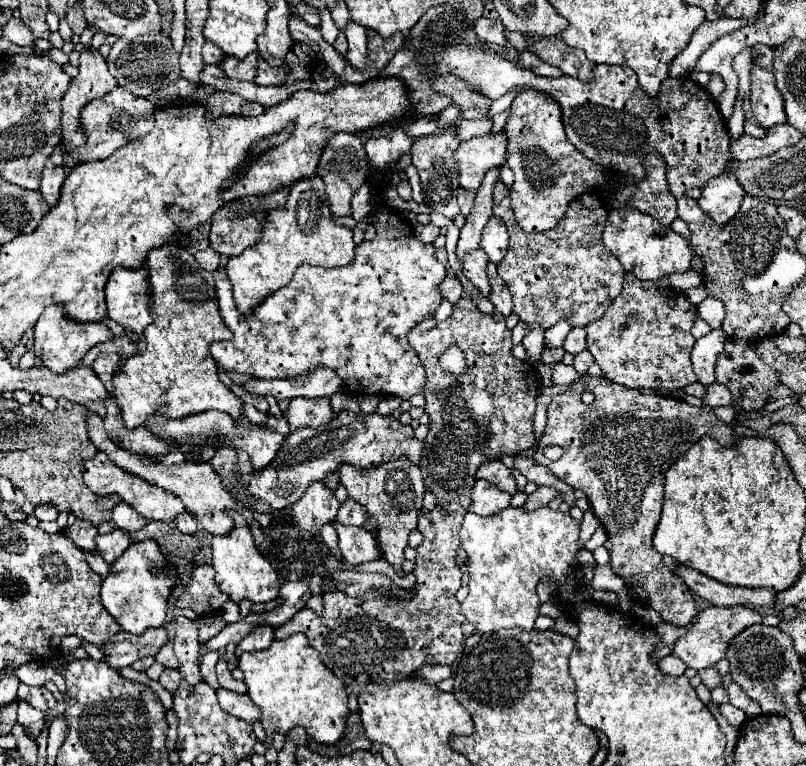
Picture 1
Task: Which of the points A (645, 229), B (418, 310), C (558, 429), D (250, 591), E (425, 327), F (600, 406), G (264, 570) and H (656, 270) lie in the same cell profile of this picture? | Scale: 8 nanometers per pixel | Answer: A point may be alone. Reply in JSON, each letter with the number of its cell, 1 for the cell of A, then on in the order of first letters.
{"A":1,"B":2,"C":3,"D":4,"E":5,"F":3,"G":4,"H":1}

